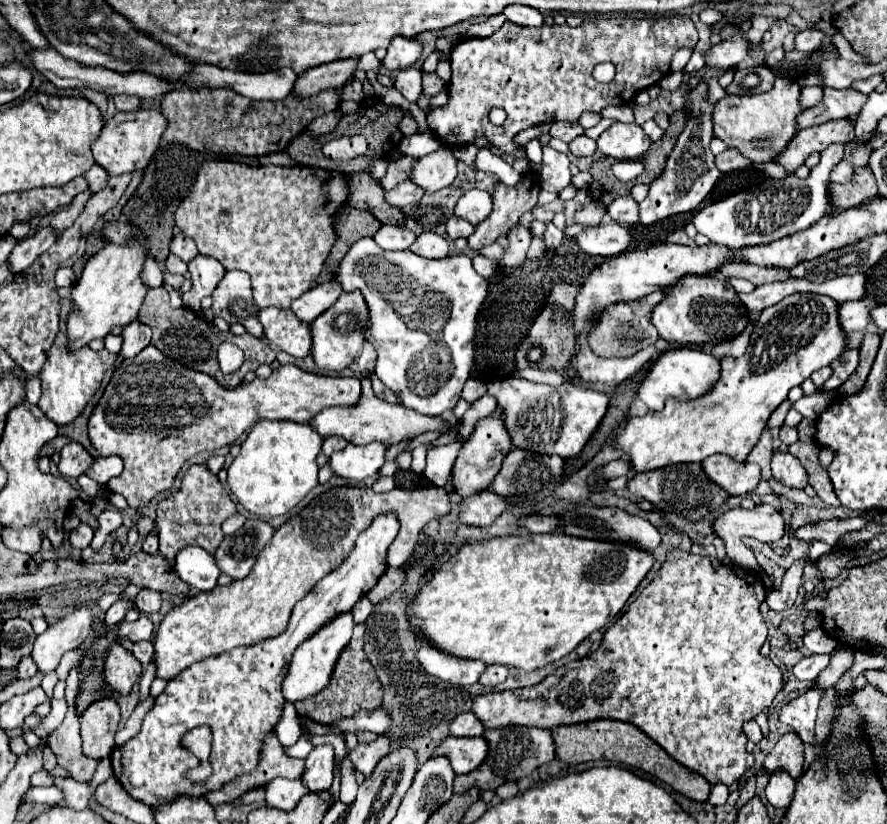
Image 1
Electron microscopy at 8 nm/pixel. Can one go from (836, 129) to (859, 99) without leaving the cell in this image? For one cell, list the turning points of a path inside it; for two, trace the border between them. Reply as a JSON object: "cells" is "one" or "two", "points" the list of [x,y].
{"cells":"two","points":[[798,129],[807,129],[810,127],[815,127],[819,124],[824,124],[825,122],[836,119],[843,119],[848,117],[854,119]]}

